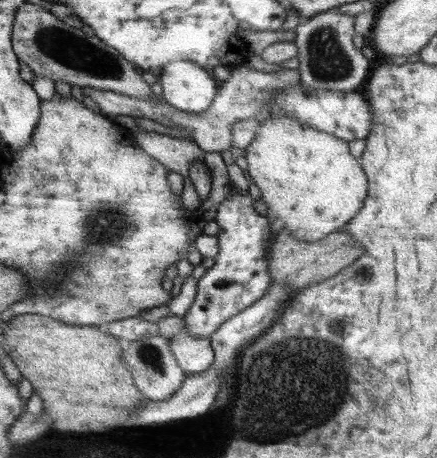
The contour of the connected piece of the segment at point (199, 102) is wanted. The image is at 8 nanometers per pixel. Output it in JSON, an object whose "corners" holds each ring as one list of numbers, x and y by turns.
{"corners":[[188,60,171,61,158,76,158,82,162,86,162,98,188,113,207,110,219,87,219,81,207,69]]}

